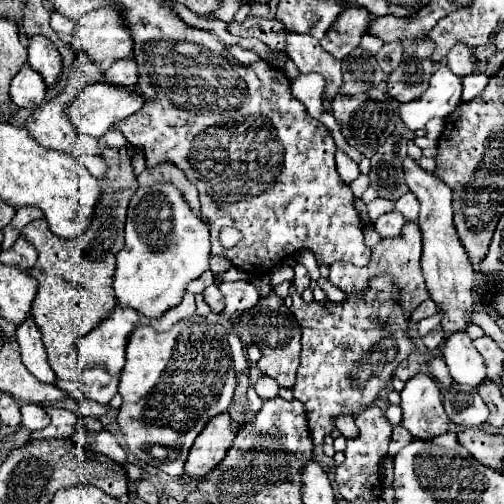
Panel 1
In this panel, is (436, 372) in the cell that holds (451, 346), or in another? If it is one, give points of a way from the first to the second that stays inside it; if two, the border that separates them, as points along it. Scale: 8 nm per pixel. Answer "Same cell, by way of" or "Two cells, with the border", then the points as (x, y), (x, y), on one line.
Two cells, with the border (441, 357), (445, 359), (450, 375), (453, 377), (454, 383)

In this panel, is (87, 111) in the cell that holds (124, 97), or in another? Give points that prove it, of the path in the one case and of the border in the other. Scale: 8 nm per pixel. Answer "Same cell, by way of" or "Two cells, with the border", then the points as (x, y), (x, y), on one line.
Same cell, by way of (103, 105)

